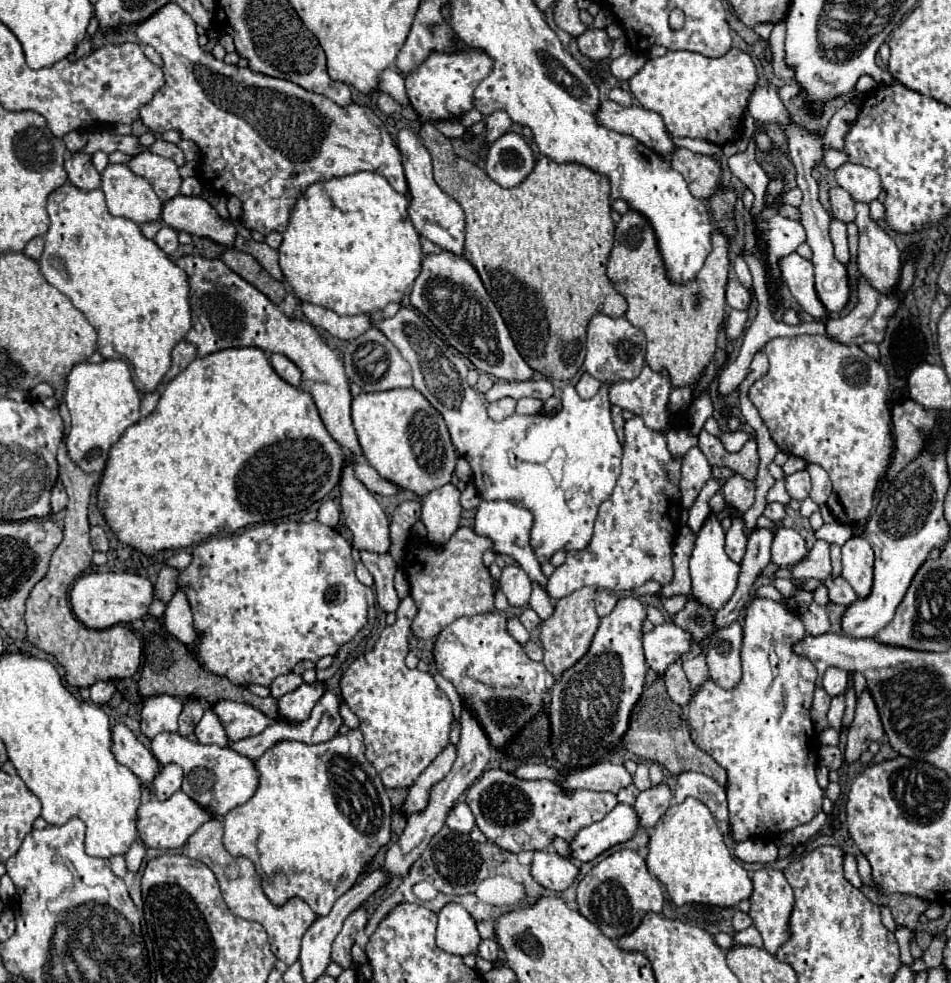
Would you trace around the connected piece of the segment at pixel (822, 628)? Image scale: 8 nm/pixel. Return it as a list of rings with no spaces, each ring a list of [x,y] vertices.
[[[813,602],[801,618],[803,618],[803,624],[805,624],[807,634],[813,634],[813,636],[827,634],[829,628],[831,628],[831,624],[829,624],[829,616],[827,616],[827,610],[825,610],[823,606],[819,606],[817,602]]]

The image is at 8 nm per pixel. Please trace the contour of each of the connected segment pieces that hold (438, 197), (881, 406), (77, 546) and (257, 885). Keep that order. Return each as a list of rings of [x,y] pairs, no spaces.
[[[401,130],[397,138],[399,152],[403,156],[403,168],[405,168],[405,178],[407,178],[407,188],[409,188],[409,218],[417,230],[419,236],[431,240],[433,244],[441,246],[447,252],[453,252],[457,256],[463,256],[465,250],[465,216],[461,206],[447,196],[437,182],[433,180],[433,164],[427,148],[421,144],[421,140],[411,132],[411,130]]]
[[[823,336],[773,338],[765,344],[769,372],[759,378],[749,400],[759,410],[771,438],[785,454],[803,458],[807,464],[819,464],[831,478],[837,500],[829,502],[831,514],[841,524],[865,524],[873,508],[873,496],[879,478],[885,474],[893,452],[891,410],[888,404],[888,378],[881,362],[867,356],[859,346],[843,346]]]
[[[61,444],[61,450],[57,454],[59,460],[59,472],[63,486],[69,494],[69,504],[65,508],[63,518],[63,542],[53,552],[49,570],[43,580],[35,584],[27,598],[27,640],[37,646],[39,650],[53,654],[57,662],[65,670],[65,680],[71,686],[77,688],[89,688],[99,680],[115,680],[115,678],[129,678],[139,670],[142,660],[143,644],[129,628],[125,626],[113,626],[111,630],[91,630],[85,628],[71,612],[67,594],[69,586],[77,576],[83,574],[83,570],[91,564],[93,546],[89,542],[89,522],[87,522],[87,506],[91,498],[91,488],[95,484],[93,474],[83,474],[69,458],[65,444]]]
[[[211,820],[207,824],[203,824],[187,842],[187,856],[193,858],[193,860],[201,860],[205,862],[219,886],[221,886],[221,892],[223,892],[223,900],[227,902],[229,910],[239,916],[239,918],[245,918],[245,920],[253,920],[253,922],[259,922],[265,932],[269,934],[269,942],[271,942],[271,952],[287,966],[291,966],[297,958],[299,958],[299,948],[301,948],[301,938],[303,934],[307,932],[307,928],[317,920],[317,914],[299,898],[291,898],[285,906],[279,906],[275,908],[269,898],[263,894],[263,888],[261,888],[261,878],[257,876],[255,872],[255,866],[251,860],[247,858],[235,858],[231,856],[223,842],[221,842],[221,836],[223,836],[223,824],[219,820]]]

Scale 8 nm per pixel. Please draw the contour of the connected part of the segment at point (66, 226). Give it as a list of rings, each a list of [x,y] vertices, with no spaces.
[[[63,184],[61,188],[57,188],[51,196],[49,196],[49,202],[47,202],[47,212],[49,212],[49,220],[51,220],[51,226],[45,234],[45,250],[39,258],[39,266],[41,266],[41,274],[45,276],[45,280],[55,286],[59,292],[63,292],[77,310],[81,310],[87,318],[87,322],[97,330],[97,350],[99,354],[105,358],[105,360],[123,360],[129,364],[133,376],[135,376],[135,382],[145,387],[136,387],[141,394],[147,392],[155,392],[159,382],[163,380],[163,376],[167,374],[169,366],[171,366],[171,350],[175,348],[177,342],[181,342],[189,328],[191,328],[191,310],[189,310],[189,284],[187,284],[187,274],[175,266],[167,254],[163,254],[163,250],[159,250],[159,246],[155,246],[153,240],[147,240],[139,226],[127,218],[115,218],[109,214],[107,206],[105,206],[105,196],[101,190],[91,190],[91,192],[83,192],[71,184]]]

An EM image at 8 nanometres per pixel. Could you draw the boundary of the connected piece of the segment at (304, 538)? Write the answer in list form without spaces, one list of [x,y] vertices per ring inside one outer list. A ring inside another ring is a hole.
[[[313,520],[309,524],[305,522],[281,522],[281,524],[259,524],[253,526],[241,534],[235,536],[225,536],[225,538],[209,538],[195,546],[191,550],[191,566],[185,572],[179,572],[177,586],[185,592],[191,612],[193,612],[193,626],[197,634],[197,644],[193,646],[193,658],[211,674],[217,676],[227,676],[229,682],[235,686],[249,686],[249,684],[259,684],[259,686],[271,686],[271,682],[281,676],[289,674],[297,662],[301,660],[313,660],[317,662],[319,658],[327,654],[337,654],[337,650],[347,644],[367,622],[367,608],[373,604],[373,590],[363,586],[357,576],[355,576],[355,560],[351,556],[351,544],[333,528],[321,524],[319,520]]]

